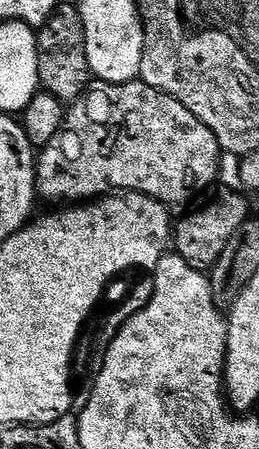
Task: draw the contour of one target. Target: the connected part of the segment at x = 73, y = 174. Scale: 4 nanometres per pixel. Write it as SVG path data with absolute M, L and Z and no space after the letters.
M139 80L117 86L113 82L97 81L84 97L67 107L58 136L39 151L38 194L43 201L45 198L48 202L60 202L56 204L84 204L109 192L139 192L161 202L169 211L184 212L207 186L217 185L221 155L214 132L194 112L174 100L174 96L166 96Z

